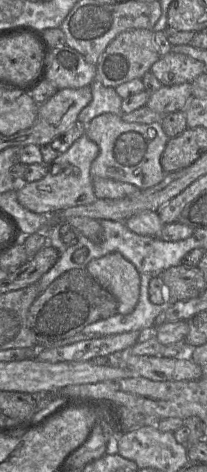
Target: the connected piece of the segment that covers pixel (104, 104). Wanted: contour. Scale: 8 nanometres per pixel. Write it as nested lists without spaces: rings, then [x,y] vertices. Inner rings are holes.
[[[95,79],[90,87],[92,100],[78,115],[78,121],[85,124],[85,131],[86,125],[101,114],[123,114],[121,111],[122,98],[114,88],[104,86],[98,79]]]

